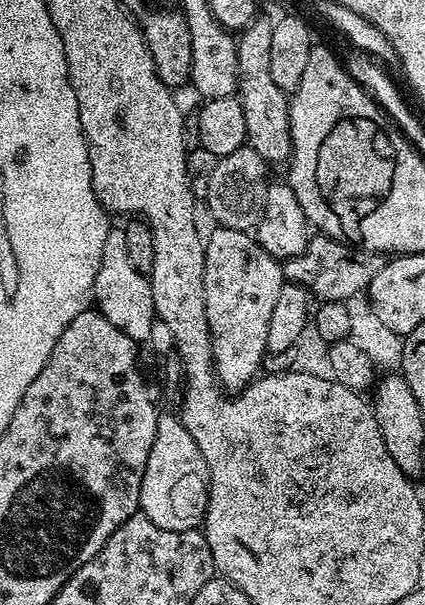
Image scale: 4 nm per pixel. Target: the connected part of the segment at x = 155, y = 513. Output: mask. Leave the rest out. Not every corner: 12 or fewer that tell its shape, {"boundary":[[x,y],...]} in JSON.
{"boundary":[[159,413],[141,513],[197,529],[207,461],[181,417]]}

